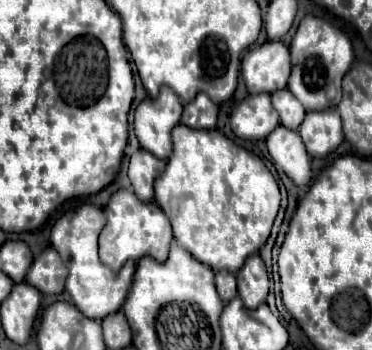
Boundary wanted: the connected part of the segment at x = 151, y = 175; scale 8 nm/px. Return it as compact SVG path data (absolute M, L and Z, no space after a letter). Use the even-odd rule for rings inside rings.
M139 149L129 159L129 181L141 201L153 201L153 181L163 173L165 161L153 153Z

